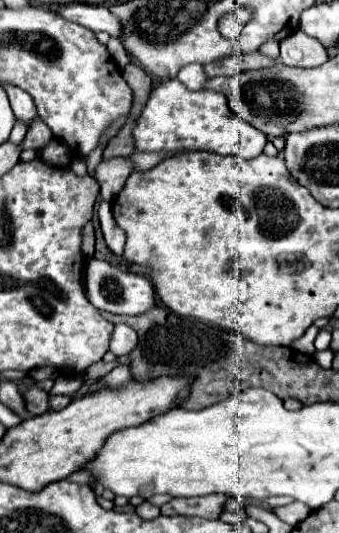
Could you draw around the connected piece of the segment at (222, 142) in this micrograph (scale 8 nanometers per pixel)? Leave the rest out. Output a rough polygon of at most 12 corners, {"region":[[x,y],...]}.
{"region":[[168,79],[134,127],[138,151],[200,149],[240,159],[268,137],[224,95]]}

